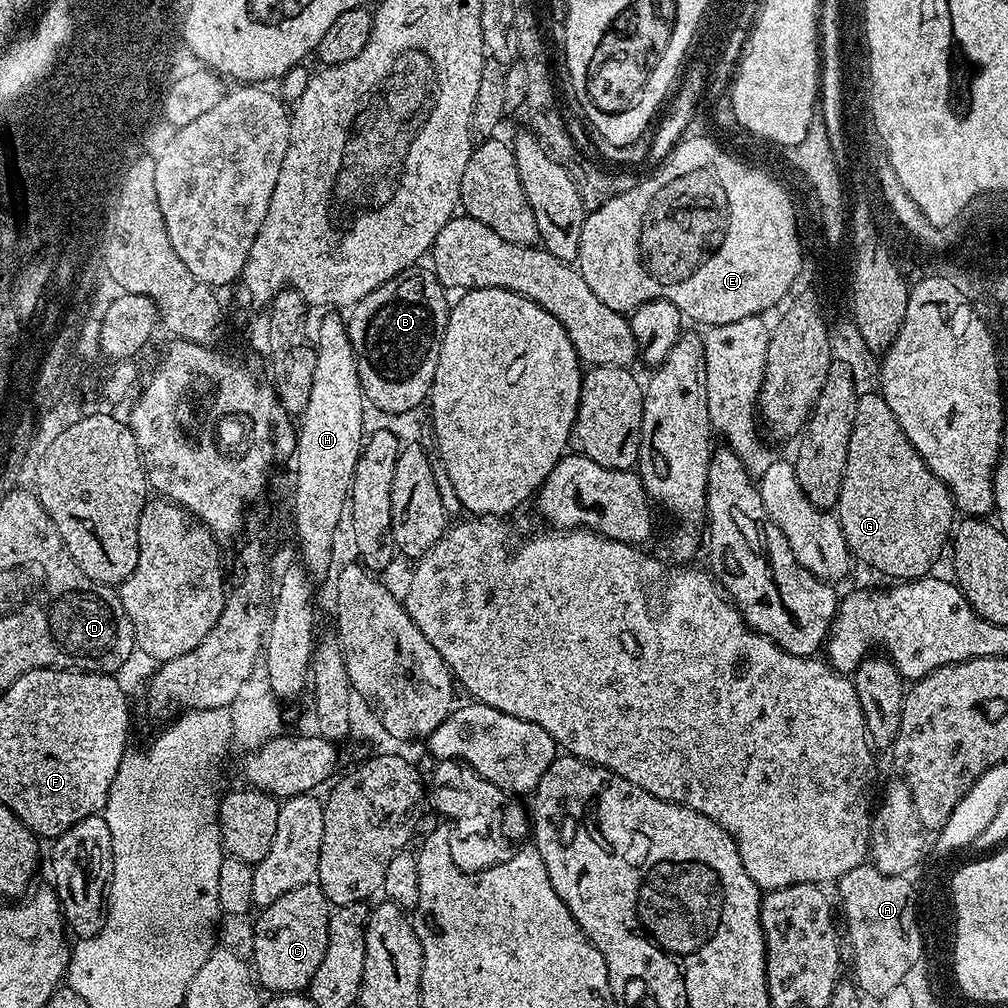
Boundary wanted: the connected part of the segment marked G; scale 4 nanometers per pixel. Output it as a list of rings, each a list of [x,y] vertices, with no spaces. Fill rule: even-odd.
[[[879,391],[858,395],[842,490],[834,512],[840,517],[853,557],[884,576],[893,576],[896,582],[929,575],[936,559],[949,547],[958,516],[952,493],[914,450]]]

